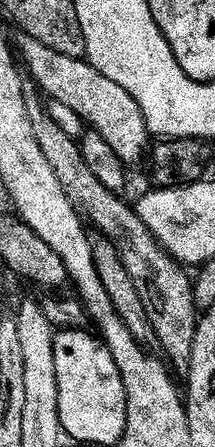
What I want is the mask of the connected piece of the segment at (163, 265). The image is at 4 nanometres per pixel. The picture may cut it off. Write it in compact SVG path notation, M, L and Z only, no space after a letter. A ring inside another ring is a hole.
M32 82L25 83L23 87L26 114L30 118L30 126L34 126L34 138L38 138L38 146L42 146L46 162L50 162L50 170L54 170L62 190L66 190L66 198L70 198L70 202L83 213L93 229L96 227L100 231L101 237L115 244L130 278L134 278L134 286L138 286L142 306L146 306L146 314L150 318L155 343L160 343L173 373L187 374L192 365L198 323L193 277L188 277L184 273L187 272L185 265L174 259L156 241L135 207L131 203L127 204L121 193L111 192L102 186L102 182L98 182L98 178L94 178L94 170L90 170L90 166L86 166L86 158L82 158L77 137L65 134L62 126L54 122L49 105L42 99L40 88Z

